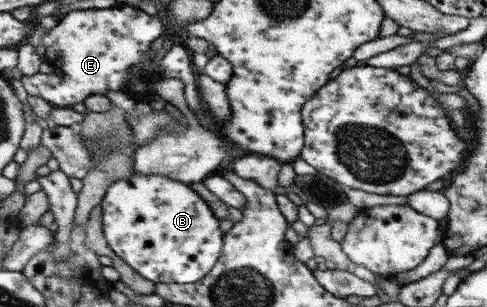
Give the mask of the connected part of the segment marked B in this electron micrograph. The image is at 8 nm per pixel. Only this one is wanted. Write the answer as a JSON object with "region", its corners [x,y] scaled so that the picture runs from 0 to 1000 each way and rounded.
{"region":[[[269,570],[236,586],[216,619],[207,674],[207,752],[224,811],[273,883],[314,925],[396,925],[425,896],[450,844],[456,759],[429,671],[386,606],[329,570]]]}

